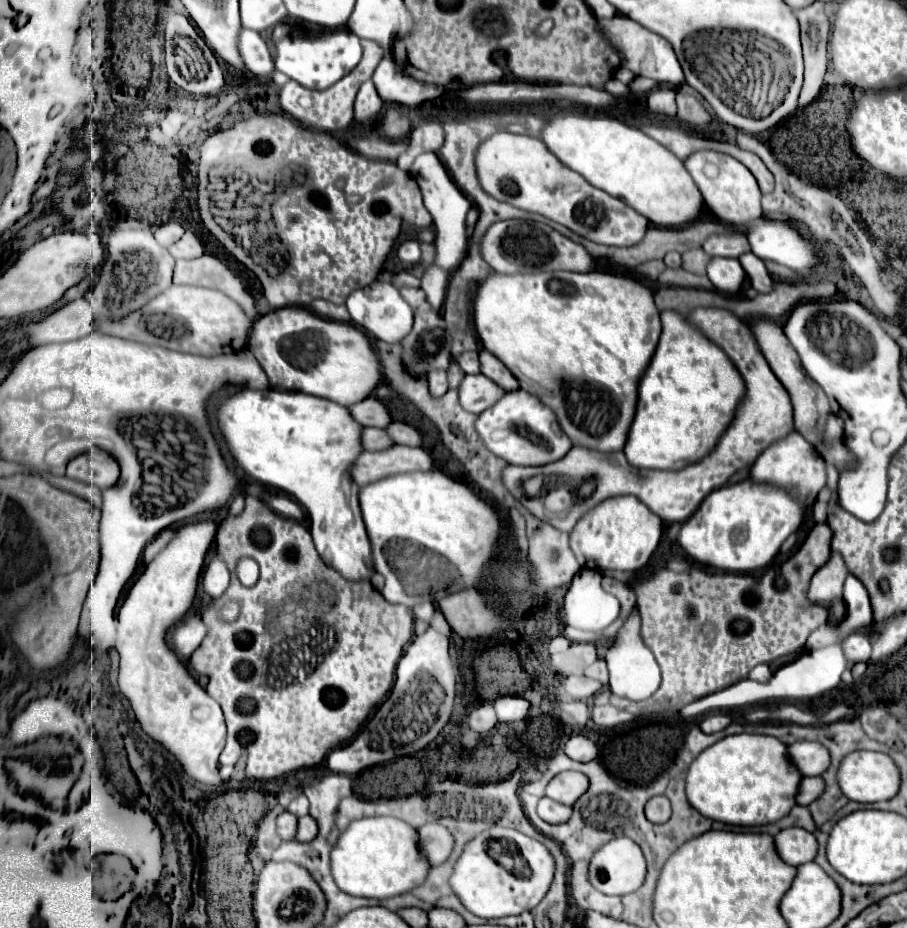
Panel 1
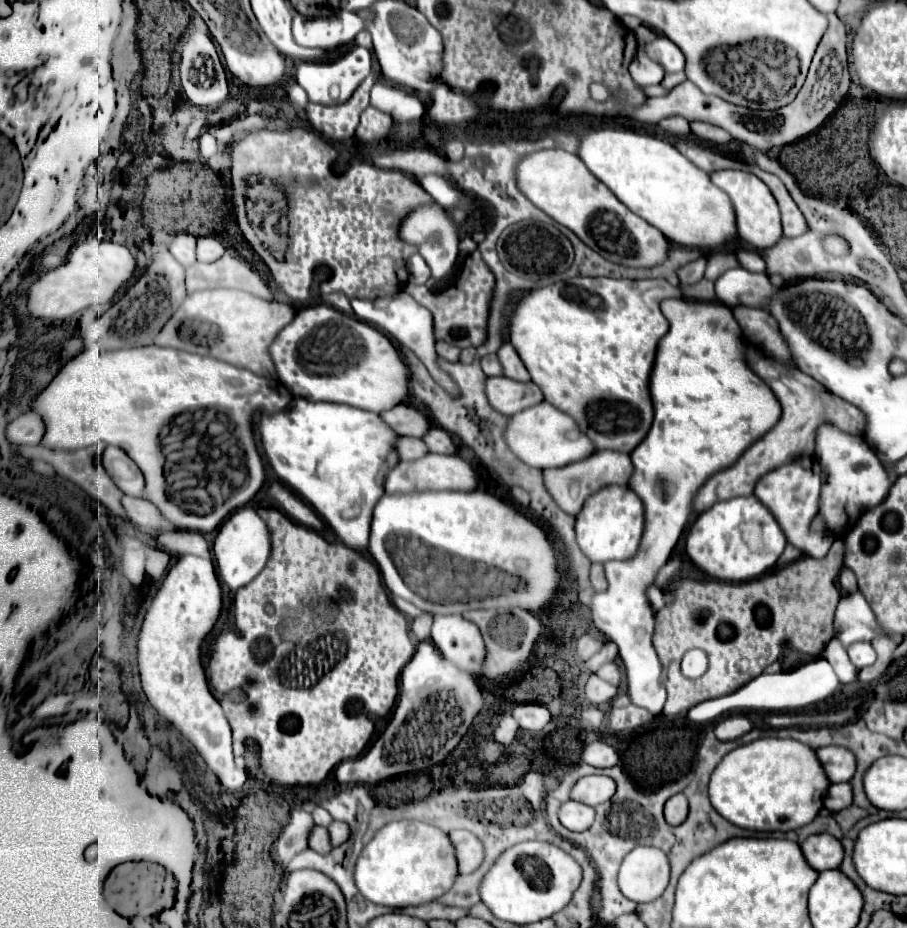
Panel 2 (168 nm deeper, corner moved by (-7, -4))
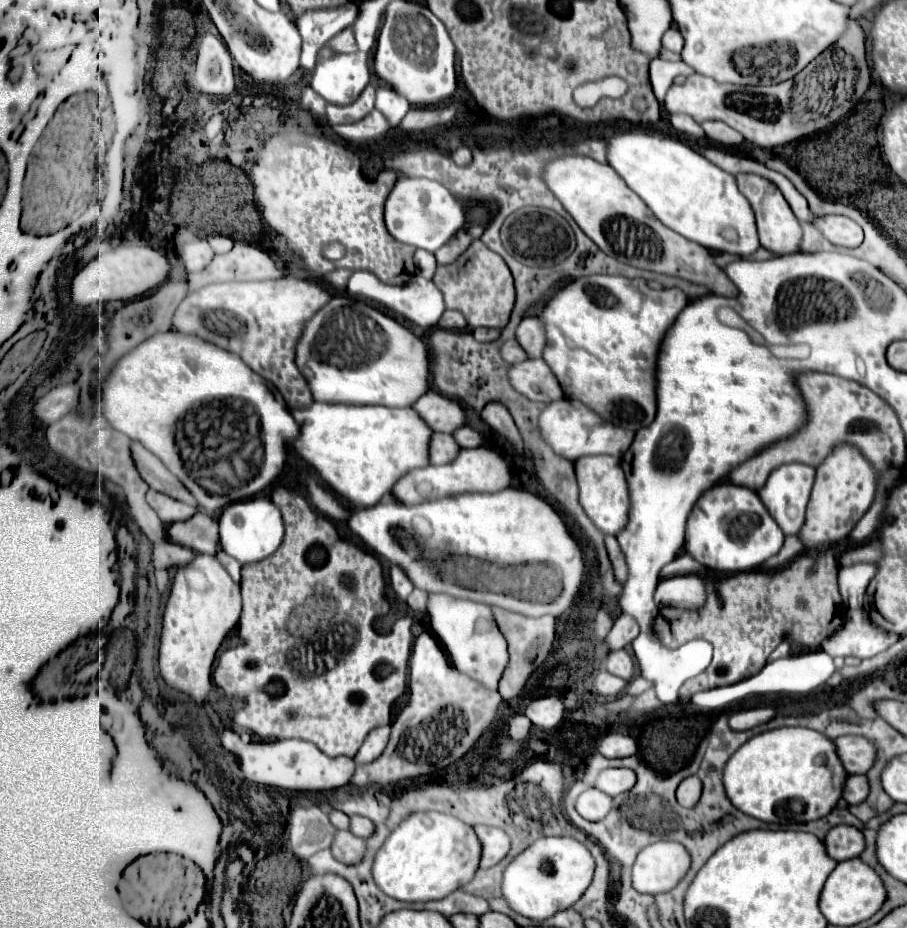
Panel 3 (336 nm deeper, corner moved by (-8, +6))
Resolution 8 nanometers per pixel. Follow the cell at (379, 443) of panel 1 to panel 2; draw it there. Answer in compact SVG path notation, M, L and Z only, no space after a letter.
M399 436L395 450L399 454L399 460L417 460L421 456L425 456L429 450L423 444L423 440L419 438L407 438L407 436Z

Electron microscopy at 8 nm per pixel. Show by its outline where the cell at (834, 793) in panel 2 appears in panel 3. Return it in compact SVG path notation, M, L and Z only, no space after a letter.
M848 776L842 796L848 804L862 804L866 800L868 792L870 792L870 786L868 786L866 776Z

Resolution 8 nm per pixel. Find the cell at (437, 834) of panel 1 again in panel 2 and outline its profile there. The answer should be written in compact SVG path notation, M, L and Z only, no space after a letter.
M467 830L447 832L451 844L455 846L455 858L459 862L459 874L473 872L483 860L483 844Z

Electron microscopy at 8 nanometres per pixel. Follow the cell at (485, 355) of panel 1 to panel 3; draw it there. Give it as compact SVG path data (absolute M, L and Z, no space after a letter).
M526 316L516 330L516 340L530 354L530 358L540 358L546 344L544 322L538 316Z

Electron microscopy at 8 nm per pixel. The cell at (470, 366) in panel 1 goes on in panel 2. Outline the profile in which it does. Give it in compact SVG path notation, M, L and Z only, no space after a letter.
M495 354L483 356L483 358L481 358L481 368L483 368L483 372L485 372L487 376L501 376L501 374L503 374L501 364L499 364L499 360L497 360Z

